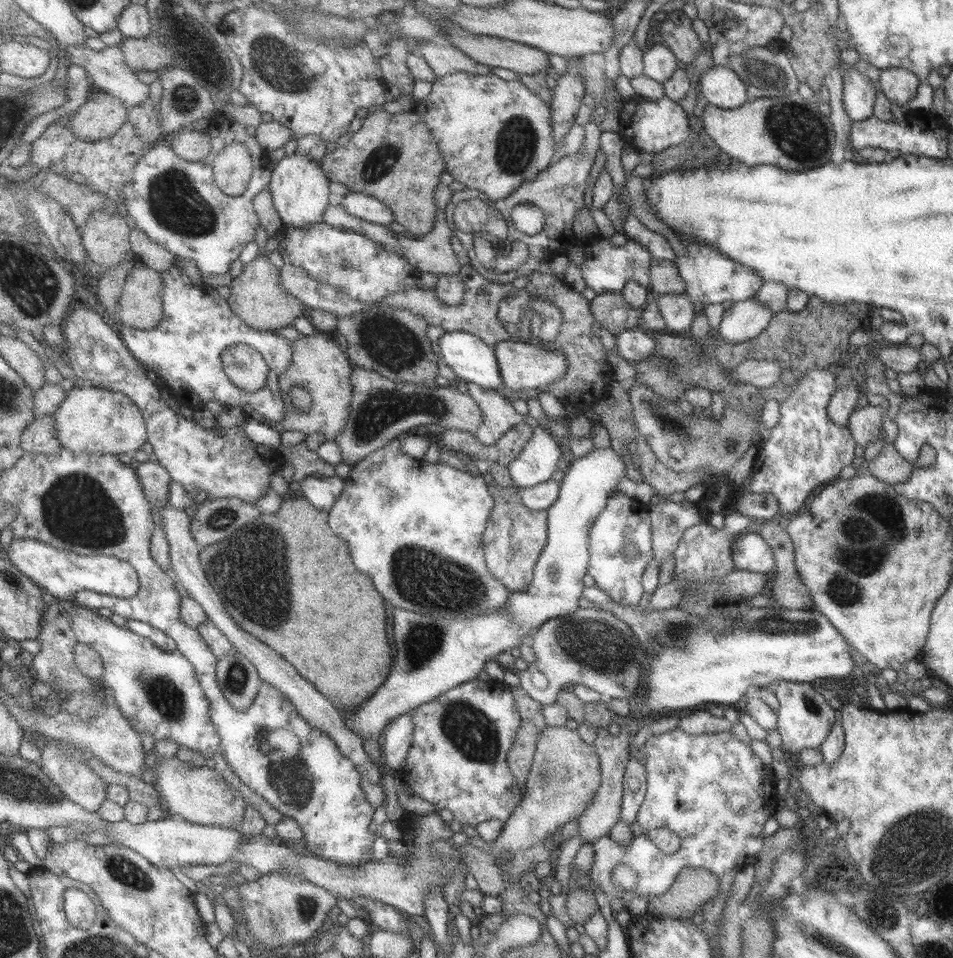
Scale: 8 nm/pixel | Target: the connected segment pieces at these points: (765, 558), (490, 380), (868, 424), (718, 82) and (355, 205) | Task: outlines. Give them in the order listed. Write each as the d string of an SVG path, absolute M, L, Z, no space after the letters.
M754 527L741 532L739 547L730 551L730 555L737 570L767 575L774 567L772 550Z
M447 331L438 342L443 361L457 377L486 389L510 394L504 386L494 346L471 332Z
M863 402L851 411L846 427L856 446L865 448L879 438L883 413L884 409L879 405L870 406Z
M713 64L700 76L700 94L713 106L734 109L748 100L745 83L724 64Z
M350 191L341 199L340 204L344 206L347 213L361 218L361 220L375 222L376 224L385 226L397 222L390 206L364 193Z

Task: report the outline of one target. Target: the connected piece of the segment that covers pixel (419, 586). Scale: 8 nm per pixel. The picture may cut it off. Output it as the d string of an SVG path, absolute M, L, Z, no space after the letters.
M398 437L391 444L385 445L383 449L376 450L375 453L371 453L363 461L351 466L351 471L345 478L344 491L335 506L330 510L332 529L349 542L349 546L353 550L353 558L357 562L359 570L365 572L365 574L371 574L373 580L375 580L377 590L381 590L381 594L385 594L385 598L397 608L413 610L413 612L421 612L421 614L439 614L441 618L451 619L473 618L474 616L483 616L504 610L510 604L512 591L492 573L490 568L487 568L487 562L485 562L484 532L488 528L489 517L495 508L496 500L493 498L490 485L487 485L485 478L483 478L483 473L473 475L450 464L441 462L428 463L423 459L409 456L402 449L401 439L402 437Z

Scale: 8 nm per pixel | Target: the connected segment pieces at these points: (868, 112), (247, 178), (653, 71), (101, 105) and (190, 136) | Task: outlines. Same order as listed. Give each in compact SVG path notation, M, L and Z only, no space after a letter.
M853 66L842 72L842 103L851 121L862 121L872 116L876 88L874 82Z
M235 142L221 152L212 168L217 186L232 198L242 196L248 190L255 174L251 151L242 142Z
M663 40L651 44L642 55L643 74L655 82L665 82L678 68L675 55Z
M95 89L90 93L88 101L73 116L64 120L70 127L73 127L74 133L79 138L93 142L115 136L123 128L128 118L129 107L122 98Z
M188 128L173 134L173 137L171 146L183 163L203 161L211 155L212 138L208 133Z

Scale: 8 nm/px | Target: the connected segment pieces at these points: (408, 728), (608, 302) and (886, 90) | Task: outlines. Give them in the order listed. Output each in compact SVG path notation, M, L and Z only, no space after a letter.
M410 714L396 718L387 729L384 730L386 738L386 750L384 751L384 766L391 767L393 771L405 769L408 766L408 756L413 744L415 734L415 719Z
M620 293L596 294L595 298L590 301L590 311L594 320L614 336L615 334L619 334L622 330L638 328L640 322L641 309L629 307Z
M901 67L880 70L877 81L880 91L891 102L903 106L916 93L920 83L912 72Z

